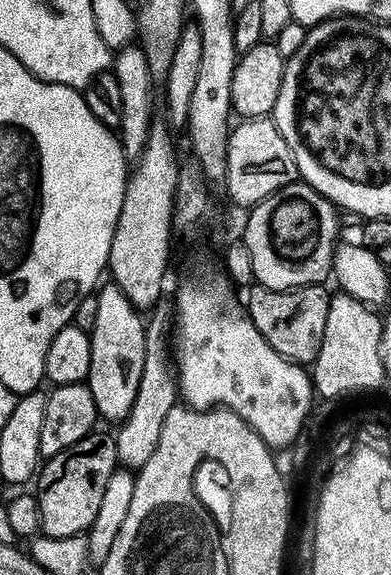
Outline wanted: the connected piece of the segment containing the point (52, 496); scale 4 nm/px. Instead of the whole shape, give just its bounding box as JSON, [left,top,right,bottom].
[36,431,119,537]

